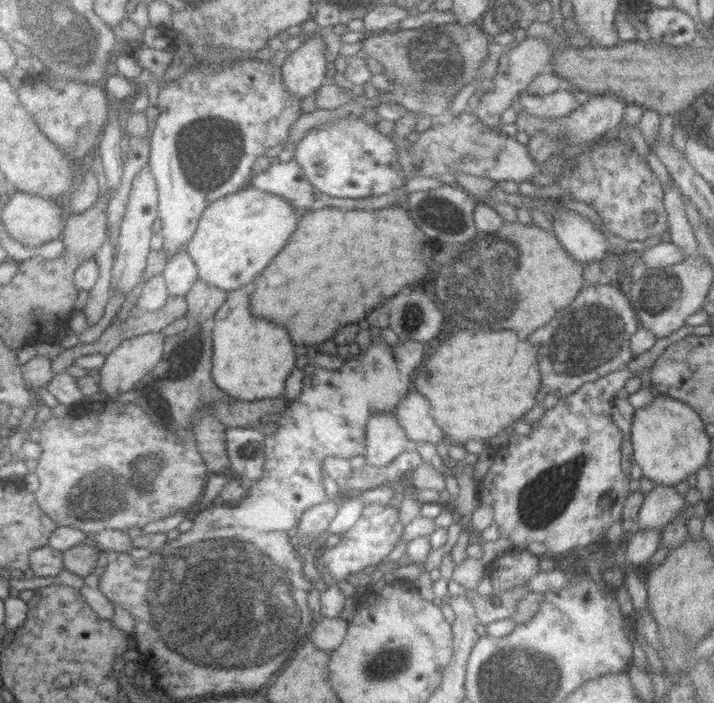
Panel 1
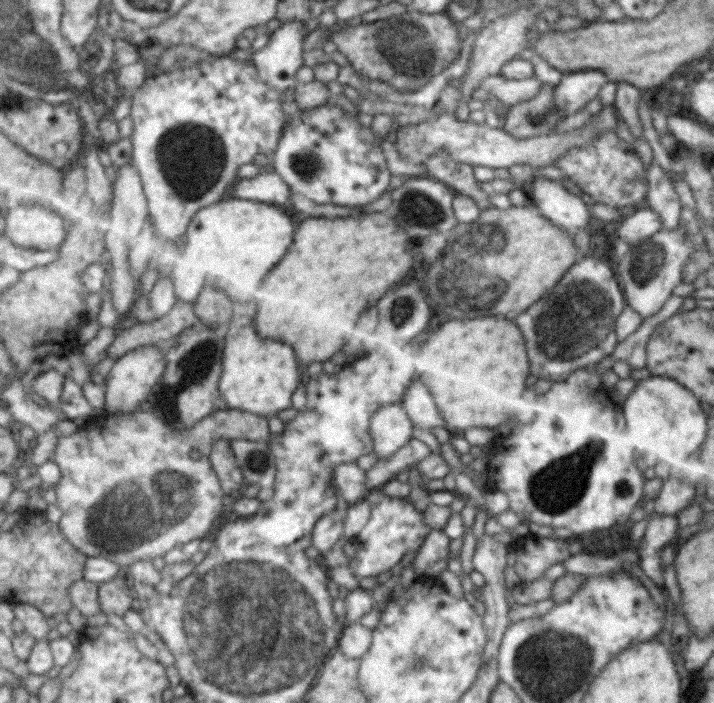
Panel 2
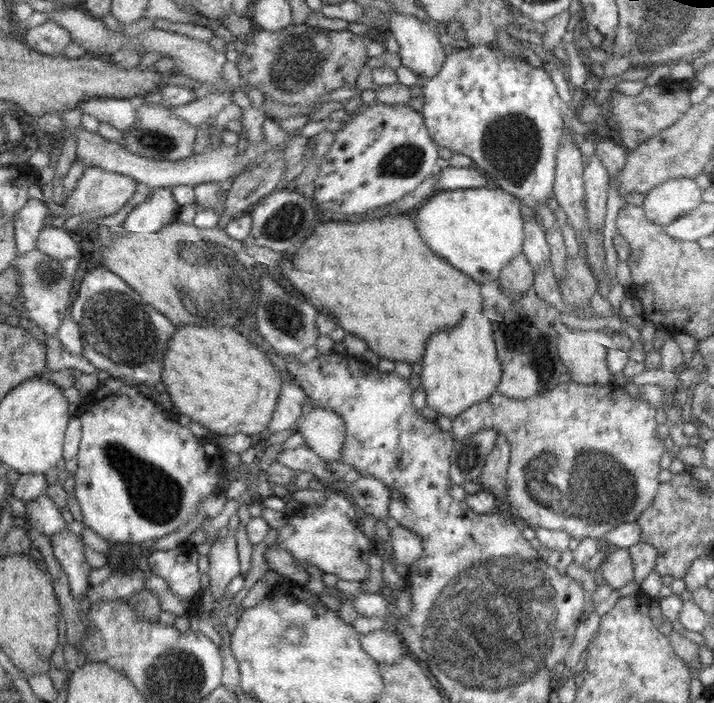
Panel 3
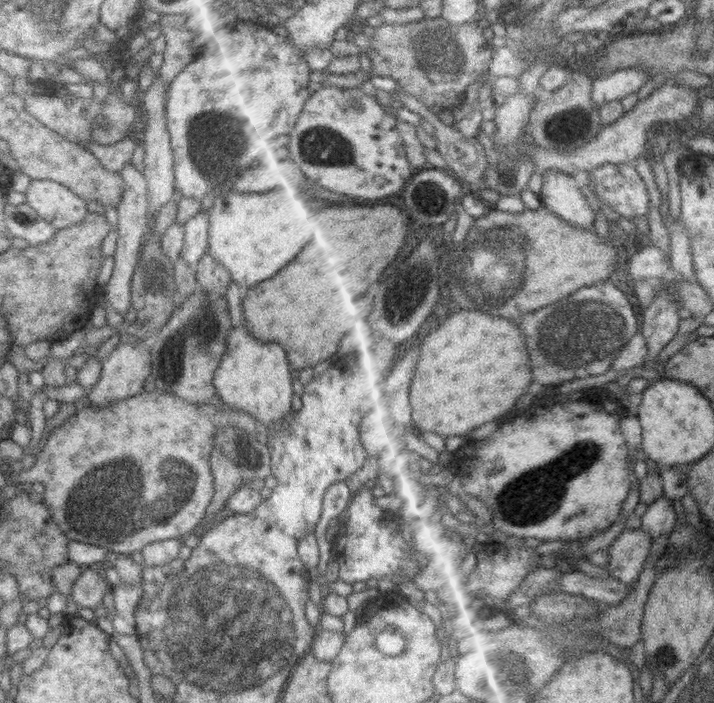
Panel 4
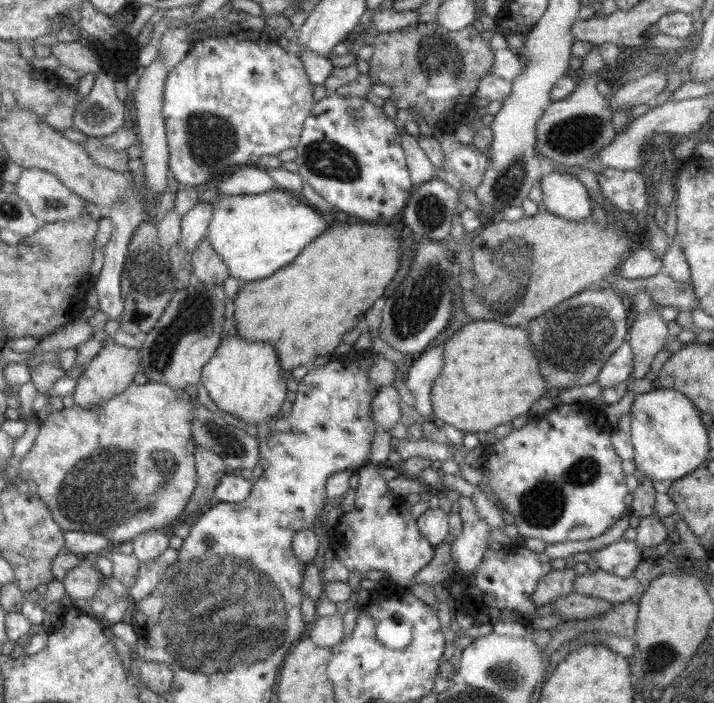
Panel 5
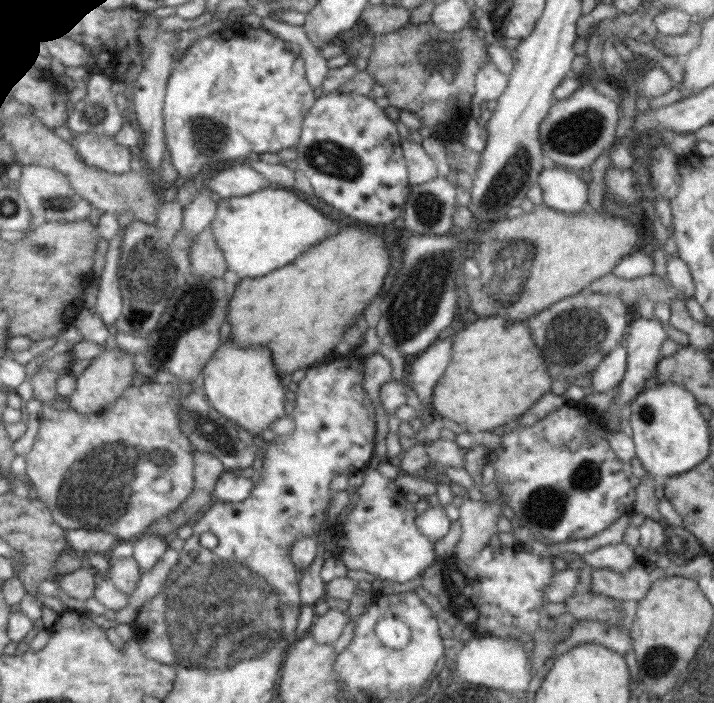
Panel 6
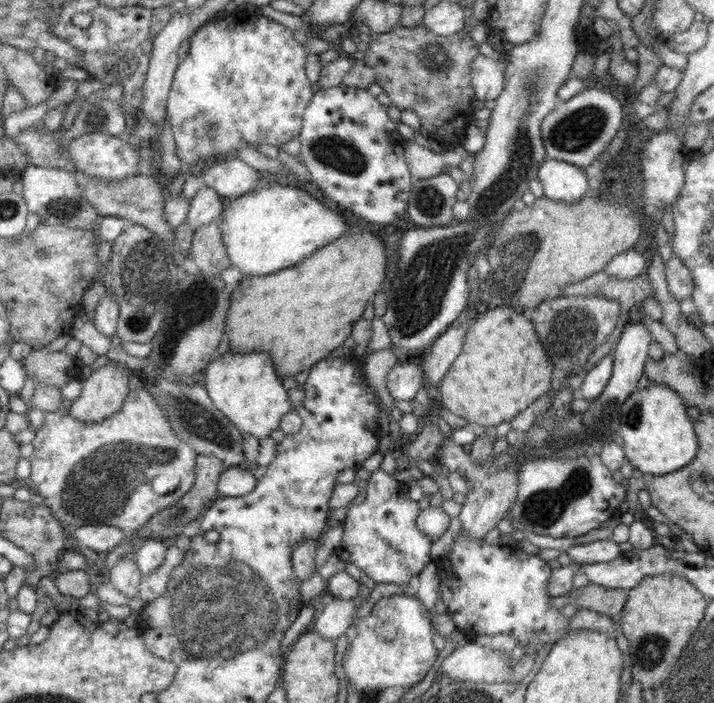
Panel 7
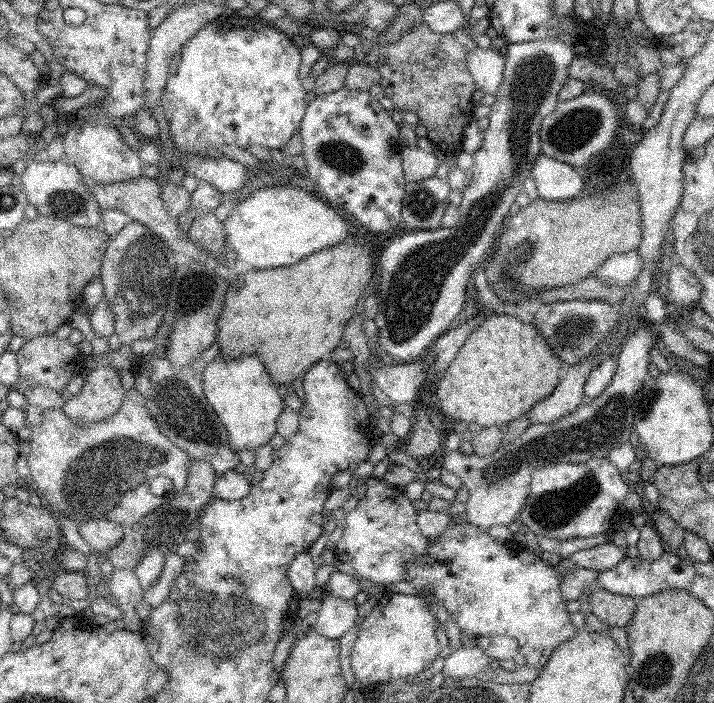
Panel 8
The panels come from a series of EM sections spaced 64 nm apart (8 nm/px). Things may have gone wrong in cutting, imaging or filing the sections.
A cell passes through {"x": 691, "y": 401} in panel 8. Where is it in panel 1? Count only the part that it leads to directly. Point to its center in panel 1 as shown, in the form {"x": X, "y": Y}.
{"x": 668, "y": 440}

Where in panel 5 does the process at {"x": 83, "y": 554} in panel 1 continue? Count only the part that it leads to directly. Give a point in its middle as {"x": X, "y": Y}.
{"x": 81, "y": 583}

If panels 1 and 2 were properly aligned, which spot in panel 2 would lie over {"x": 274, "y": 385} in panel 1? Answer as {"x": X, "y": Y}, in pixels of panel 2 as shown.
{"x": 282, "y": 397}

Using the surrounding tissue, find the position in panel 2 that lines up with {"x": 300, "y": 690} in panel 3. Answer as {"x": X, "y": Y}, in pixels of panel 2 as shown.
{"x": 421, "y": 687}

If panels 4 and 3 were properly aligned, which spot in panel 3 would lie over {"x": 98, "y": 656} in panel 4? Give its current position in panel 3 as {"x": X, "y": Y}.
{"x": 613, "y": 638}

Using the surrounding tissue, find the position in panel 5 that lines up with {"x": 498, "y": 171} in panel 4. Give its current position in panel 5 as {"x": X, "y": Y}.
{"x": 500, "y": 181}

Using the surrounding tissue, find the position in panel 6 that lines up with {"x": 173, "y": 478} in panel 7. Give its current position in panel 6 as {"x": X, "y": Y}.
{"x": 169, "y": 479}

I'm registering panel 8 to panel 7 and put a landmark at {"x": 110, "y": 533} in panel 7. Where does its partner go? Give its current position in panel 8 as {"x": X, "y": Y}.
{"x": 109, "y": 534}

